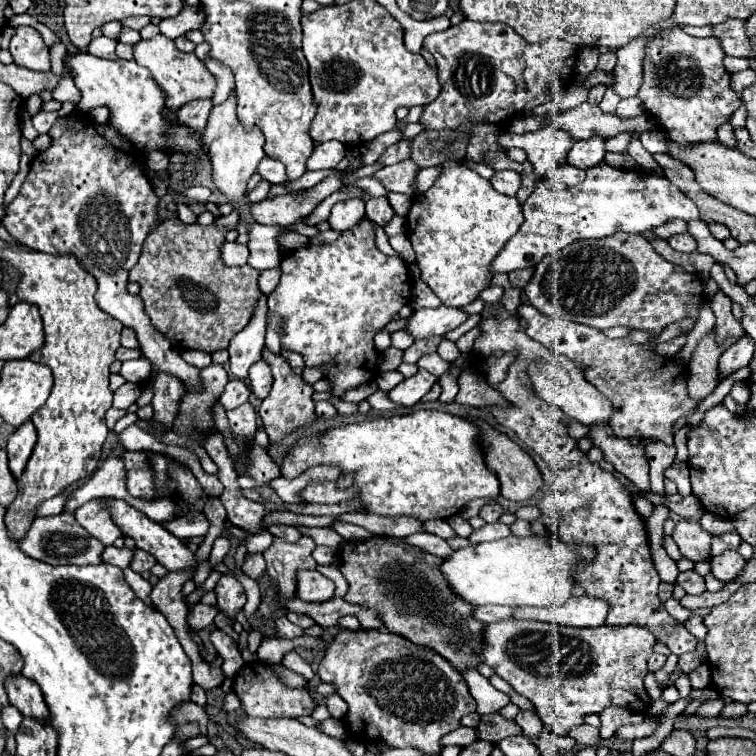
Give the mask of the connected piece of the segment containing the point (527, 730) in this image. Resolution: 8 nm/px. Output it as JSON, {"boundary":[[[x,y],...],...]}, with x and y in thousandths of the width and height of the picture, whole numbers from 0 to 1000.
{"boundary":[[[689,942],[681,952],[689,966],[692,966],[692,974],[700,974],[700,976],[713,976],[713,968],[718,966],[718,958],[710,947],[705,947],[702,942]]]}

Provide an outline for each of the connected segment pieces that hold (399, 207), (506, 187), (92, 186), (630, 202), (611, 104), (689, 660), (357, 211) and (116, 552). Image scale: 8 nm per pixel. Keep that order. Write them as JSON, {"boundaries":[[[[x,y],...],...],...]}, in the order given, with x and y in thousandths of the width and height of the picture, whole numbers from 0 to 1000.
{"boundaries":[[[[515,254],[512,262],[515,262],[515,270],[520,272],[522,283],[538,286],[538,280],[541,280],[541,275],[544,275],[544,267],[546,267],[544,259],[538,259],[538,257],[525,257],[525,254]]],[[[660,225],[652,235],[649,243],[657,254],[671,257],[671,259],[681,259],[687,246],[689,246],[689,230],[681,225]]],[[[115,151],[99,153],[99,156],[83,153],[83,156],[75,156],[70,169],[65,172],[65,180],[67,180],[67,193],[52,201],[41,212],[41,225],[28,246],[25,259],[9,272],[4,299],[25,323],[33,323],[44,331],[54,331],[54,333],[73,336],[73,339],[81,339],[89,333],[99,336],[107,352],[128,368],[131,378],[128,378],[126,397],[131,407],[142,413],[144,418],[155,421],[157,426],[163,426],[163,431],[176,434],[181,439],[184,458],[189,460],[189,468],[200,479],[200,484],[208,492],[234,497],[247,513],[247,519],[258,519],[258,521],[269,519],[269,508],[263,497],[266,489],[255,487],[239,474],[239,468],[226,458],[226,452],[200,431],[197,421],[189,413],[187,394],[173,392],[168,386],[171,357],[181,349],[187,325],[194,310],[208,299],[210,262],[202,254],[202,243],[192,228],[192,201],[181,196],[176,188],[165,185],[157,175],[152,175],[147,156],[136,164],[128,164]]],[[[800,214],[779,222],[776,235],[769,241],[769,246],[761,249],[716,235],[708,246],[708,254],[692,270],[692,283],[694,294],[689,296],[687,307],[649,347],[649,362],[673,362],[679,357],[705,354],[718,339],[734,336],[766,315],[798,315],[811,307],[848,310],[890,288],[925,288],[922,272],[882,235],[848,225],[808,222]]],[[[808,116],[800,122],[800,127],[798,127],[798,132],[795,132],[795,138],[792,138],[792,143],[798,146],[798,148],[813,148],[813,143],[816,143],[816,138],[819,138],[819,132],[821,130],[816,130],[816,124],[813,122],[808,122]]],[[[911,862],[911,865],[903,865],[903,868],[898,870],[898,884],[901,884],[901,889],[914,892],[917,886],[922,886],[922,884],[927,881],[927,876],[930,876],[930,868],[927,868],[927,865]]],[[[478,262],[446,267],[438,278],[435,296],[440,304],[462,304],[483,288],[483,267]]],[[[142,722],[136,728],[136,735],[134,735],[134,741],[139,746],[149,746],[149,749],[157,749],[157,751],[168,751],[173,738],[176,738],[176,728],[171,728],[171,725],[152,725],[152,722]]]]}

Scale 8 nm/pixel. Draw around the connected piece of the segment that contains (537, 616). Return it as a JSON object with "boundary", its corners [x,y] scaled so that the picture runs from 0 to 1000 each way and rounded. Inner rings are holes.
{"boundary":[[[782,788],[753,791],[753,796],[742,802],[724,802],[724,804],[681,804],[679,817],[687,820],[716,820],[716,823],[734,823],[745,828],[795,828],[800,825],[803,815],[803,796],[790,794]]]}

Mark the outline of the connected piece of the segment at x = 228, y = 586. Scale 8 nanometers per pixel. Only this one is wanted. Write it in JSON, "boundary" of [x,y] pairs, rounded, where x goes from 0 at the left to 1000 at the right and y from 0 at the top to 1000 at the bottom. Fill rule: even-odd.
{"boundary":[[[295,759],[295,765],[284,775],[287,783],[287,802],[303,817],[303,823],[313,820],[313,810],[324,802],[324,780],[321,775],[306,762]]]}

